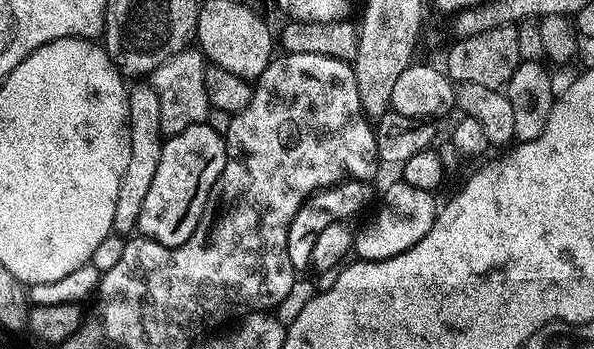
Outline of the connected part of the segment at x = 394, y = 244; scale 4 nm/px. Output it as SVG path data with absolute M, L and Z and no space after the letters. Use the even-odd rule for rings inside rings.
M400 179L384 193L374 221L355 234L353 252L359 260L386 260L406 252L416 241L427 235L435 221L438 203L426 190L415 189Z

